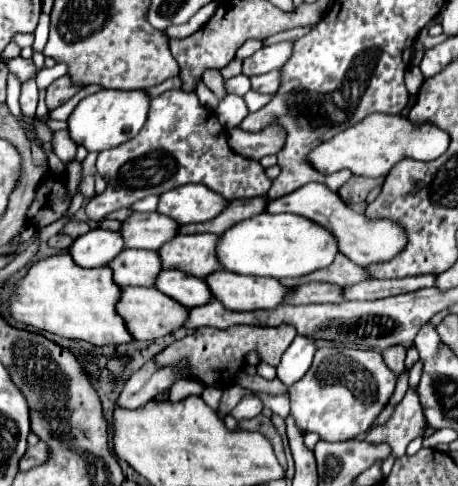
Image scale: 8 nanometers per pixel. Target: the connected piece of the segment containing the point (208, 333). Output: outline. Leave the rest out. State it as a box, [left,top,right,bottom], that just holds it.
[155,324,297,388]

